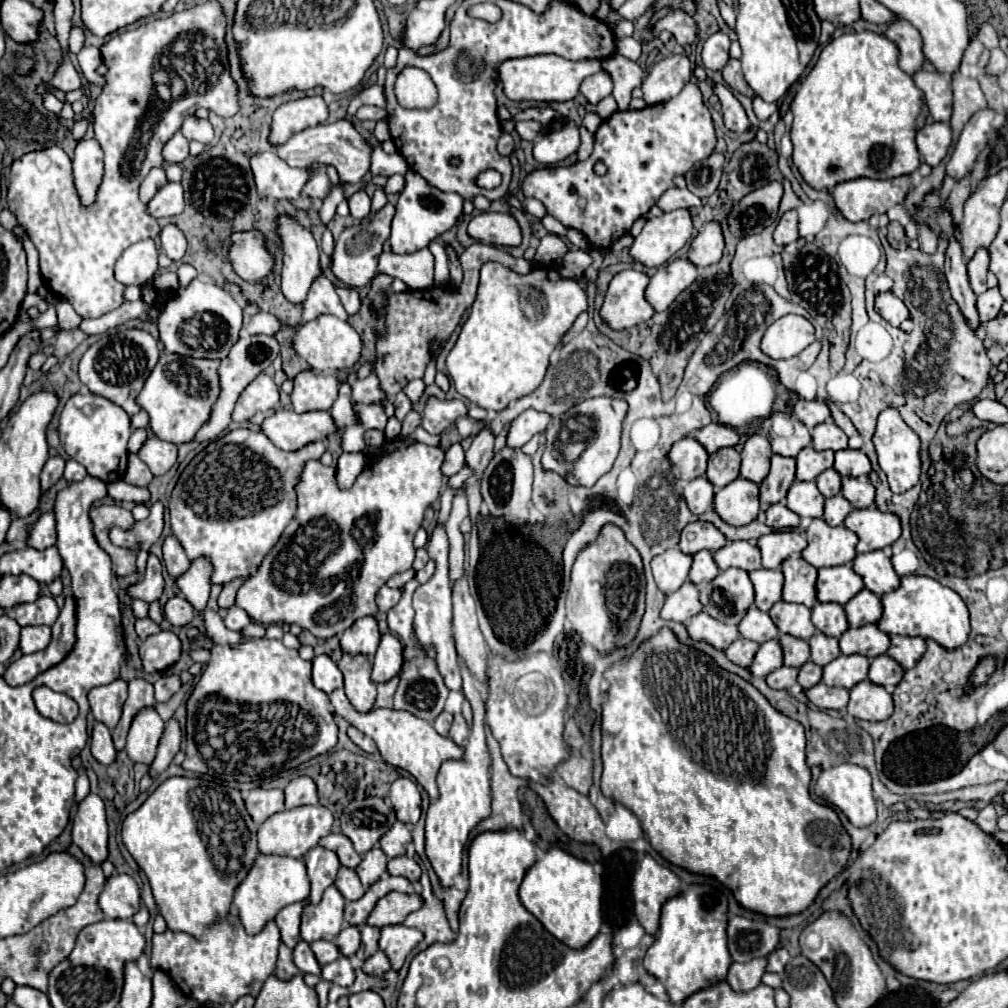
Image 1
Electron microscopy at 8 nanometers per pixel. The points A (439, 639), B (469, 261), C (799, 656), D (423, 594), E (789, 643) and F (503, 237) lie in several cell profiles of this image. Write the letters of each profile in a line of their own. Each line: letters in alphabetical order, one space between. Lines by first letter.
A D
B
C E
F

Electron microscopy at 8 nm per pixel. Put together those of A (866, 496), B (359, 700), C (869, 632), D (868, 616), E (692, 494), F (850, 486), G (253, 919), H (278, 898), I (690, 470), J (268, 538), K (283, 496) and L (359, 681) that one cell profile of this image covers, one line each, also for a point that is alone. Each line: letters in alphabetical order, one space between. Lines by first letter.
A F
B L
C
D
E
G H
I
J K

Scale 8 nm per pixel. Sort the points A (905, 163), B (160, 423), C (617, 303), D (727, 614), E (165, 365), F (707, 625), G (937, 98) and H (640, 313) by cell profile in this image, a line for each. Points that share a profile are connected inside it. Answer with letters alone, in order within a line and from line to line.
A
B E
C H
D
F
G

